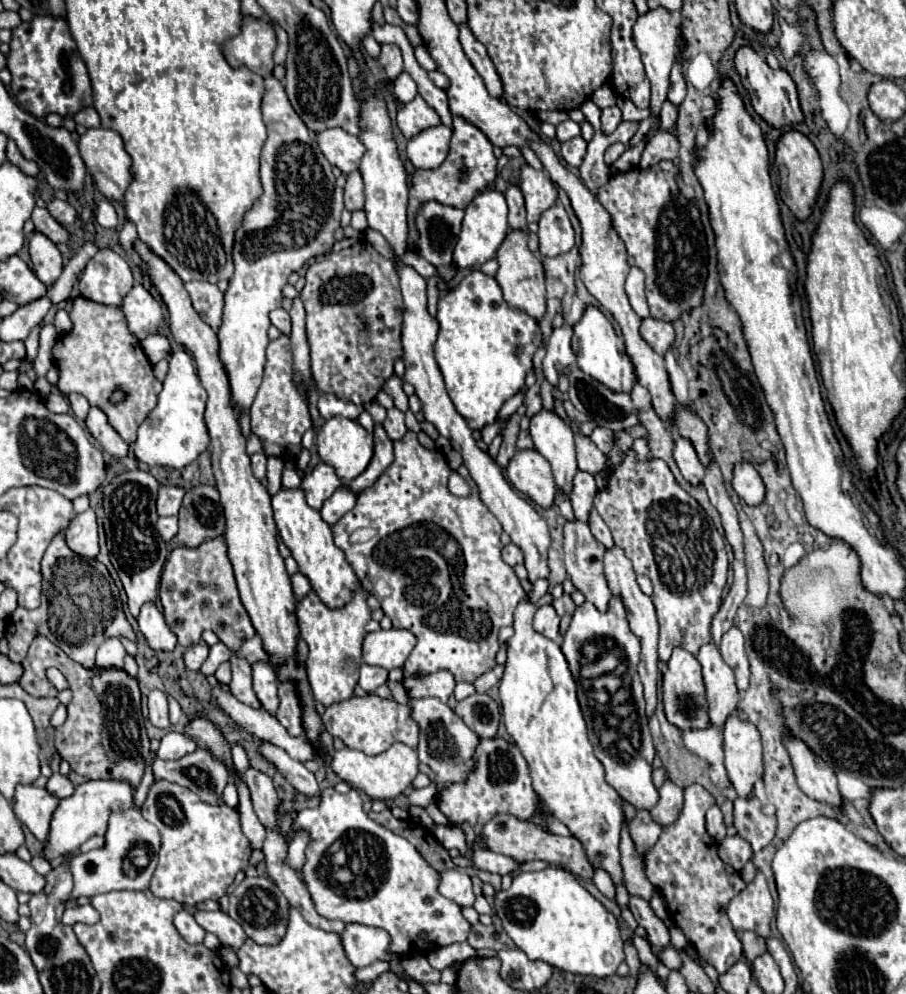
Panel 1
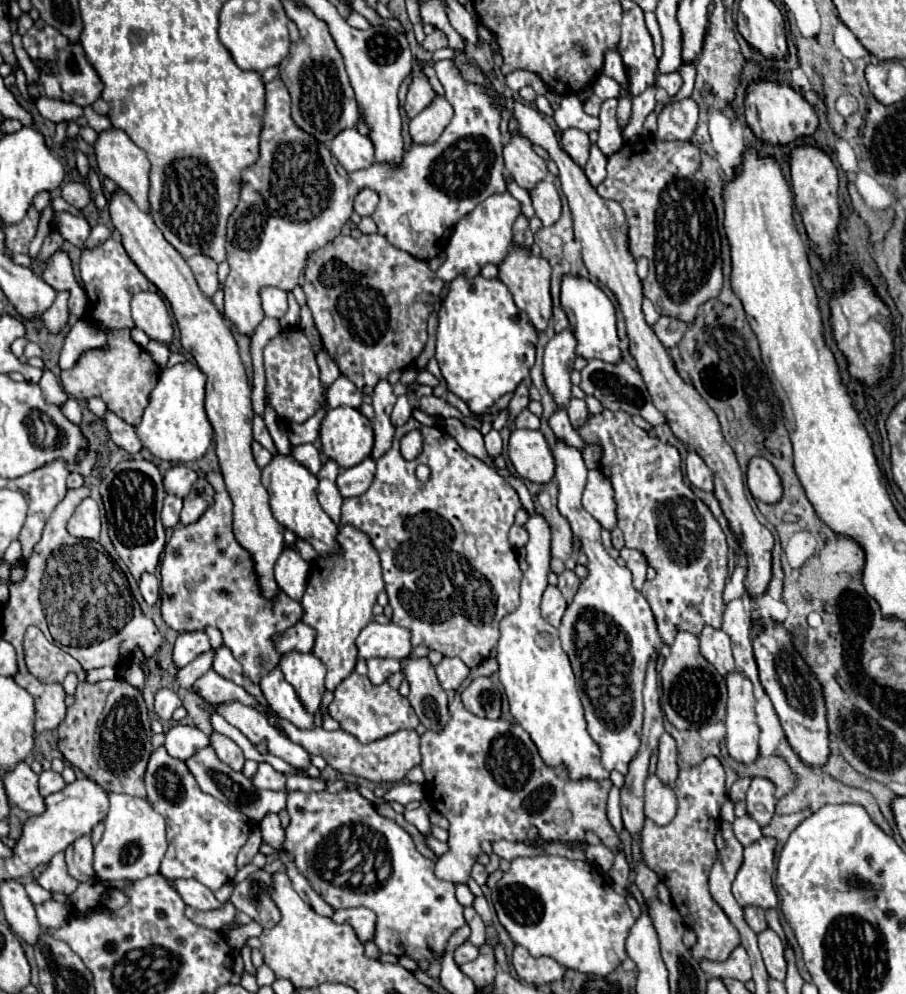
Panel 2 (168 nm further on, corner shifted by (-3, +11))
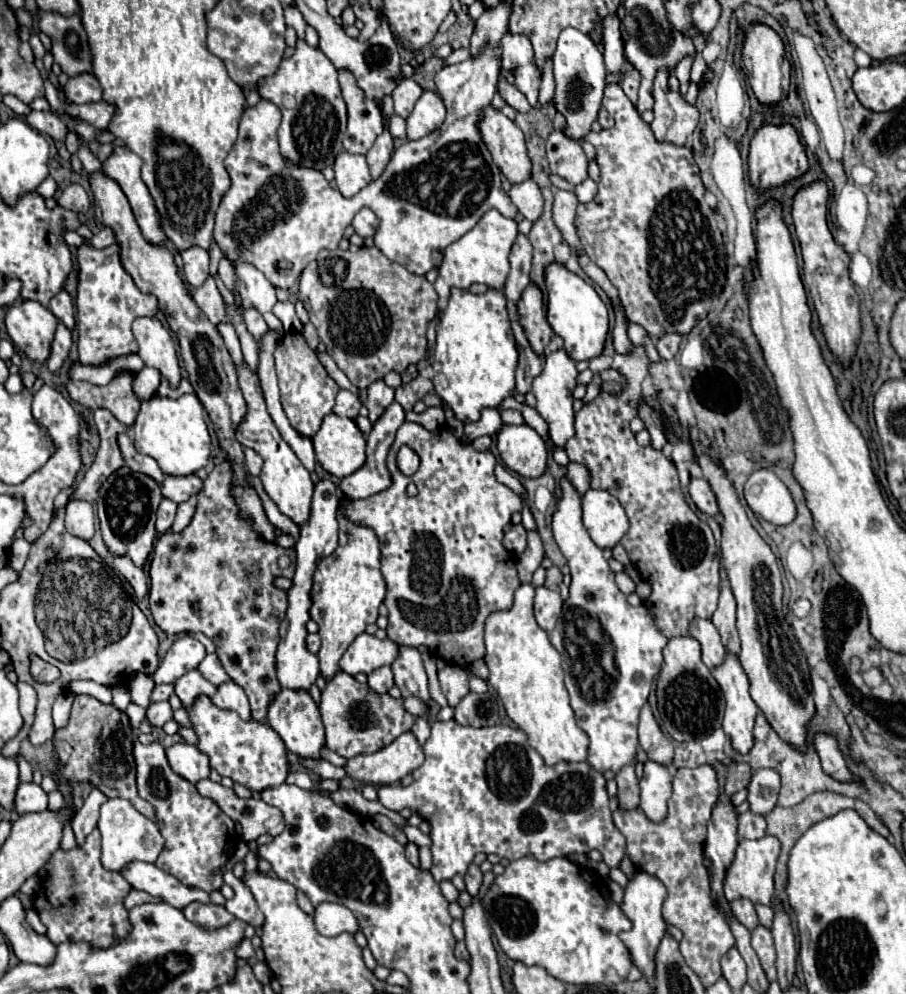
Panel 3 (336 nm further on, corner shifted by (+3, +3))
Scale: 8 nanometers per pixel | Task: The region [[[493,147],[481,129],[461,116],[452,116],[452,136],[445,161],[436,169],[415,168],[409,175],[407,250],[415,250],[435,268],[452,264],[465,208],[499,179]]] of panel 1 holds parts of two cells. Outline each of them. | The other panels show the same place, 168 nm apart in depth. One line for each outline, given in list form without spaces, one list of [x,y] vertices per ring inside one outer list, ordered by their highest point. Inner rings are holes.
[[[452,116],[452,136],[449,151],[445,161],[436,169],[416,169],[409,175],[409,191],[407,206],[408,238],[407,250],[415,250],[418,242],[416,217],[423,203],[435,201],[448,207],[465,210],[468,205],[486,188],[498,181],[496,156],[493,154],[494,145],[481,129],[475,127],[467,119]]]
[[[435,201],[423,203],[416,217],[417,254],[435,268],[451,265],[463,217],[462,209],[441,205]]]

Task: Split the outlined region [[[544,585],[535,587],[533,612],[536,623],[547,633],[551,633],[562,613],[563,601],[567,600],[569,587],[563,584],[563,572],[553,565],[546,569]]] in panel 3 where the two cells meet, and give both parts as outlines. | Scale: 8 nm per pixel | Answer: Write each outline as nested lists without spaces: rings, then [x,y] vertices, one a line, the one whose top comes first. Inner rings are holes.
[[[553,565],[551,568],[546,569],[546,577],[543,586],[546,588],[550,588],[550,590],[554,590],[554,592],[558,592],[558,595],[561,595],[562,601],[567,600],[567,596],[569,595],[569,587],[563,584],[563,572],[558,566]]]
[[[546,586],[535,587],[533,601],[533,612],[536,623],[547,633],[551,633],[562,613],[563,601],[558,592],[546,588]]]

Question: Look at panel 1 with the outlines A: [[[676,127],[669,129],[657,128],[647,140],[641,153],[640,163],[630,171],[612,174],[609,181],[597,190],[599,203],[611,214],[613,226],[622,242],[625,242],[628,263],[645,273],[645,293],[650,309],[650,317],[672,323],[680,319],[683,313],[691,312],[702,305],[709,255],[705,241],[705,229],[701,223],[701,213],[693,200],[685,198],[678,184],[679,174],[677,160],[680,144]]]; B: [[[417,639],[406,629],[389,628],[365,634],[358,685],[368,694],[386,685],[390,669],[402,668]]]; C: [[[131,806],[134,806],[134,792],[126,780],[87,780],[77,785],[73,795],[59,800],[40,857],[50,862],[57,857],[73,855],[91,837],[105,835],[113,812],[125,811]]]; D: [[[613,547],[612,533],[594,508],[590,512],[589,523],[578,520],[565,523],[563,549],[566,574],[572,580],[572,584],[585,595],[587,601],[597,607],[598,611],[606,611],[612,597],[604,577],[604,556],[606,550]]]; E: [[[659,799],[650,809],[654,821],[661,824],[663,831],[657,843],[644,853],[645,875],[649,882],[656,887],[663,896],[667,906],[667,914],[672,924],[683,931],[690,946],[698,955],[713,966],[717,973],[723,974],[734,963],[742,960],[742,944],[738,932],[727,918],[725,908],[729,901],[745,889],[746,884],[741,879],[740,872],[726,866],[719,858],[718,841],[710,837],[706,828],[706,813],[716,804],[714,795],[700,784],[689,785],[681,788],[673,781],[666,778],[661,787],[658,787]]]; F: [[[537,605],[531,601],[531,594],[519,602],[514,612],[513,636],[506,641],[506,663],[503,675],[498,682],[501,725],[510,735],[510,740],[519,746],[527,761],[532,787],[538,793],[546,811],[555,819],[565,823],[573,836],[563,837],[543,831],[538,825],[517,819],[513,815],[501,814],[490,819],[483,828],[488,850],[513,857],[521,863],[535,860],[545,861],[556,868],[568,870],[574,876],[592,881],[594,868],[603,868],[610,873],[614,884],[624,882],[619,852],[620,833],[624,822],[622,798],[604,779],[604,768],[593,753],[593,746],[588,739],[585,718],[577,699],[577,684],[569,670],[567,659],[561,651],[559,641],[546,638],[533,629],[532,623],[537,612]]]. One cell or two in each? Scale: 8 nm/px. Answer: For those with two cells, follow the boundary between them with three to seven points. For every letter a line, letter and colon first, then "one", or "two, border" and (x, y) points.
A: two, border (676, 162), (663, 159), (657, 164), (644, 168), (637, 166)
B: two, border (362, 663), (382, 666), (388, 670)
C: one
D: two, border (588, 523), (587, 526), (592, 535), (606, 549)
E: two, border (683, 788), (683, 801), (680, 812), (674, 821), (663, 828)
F: two, border (574, 835), (584, 851), (594, 867)

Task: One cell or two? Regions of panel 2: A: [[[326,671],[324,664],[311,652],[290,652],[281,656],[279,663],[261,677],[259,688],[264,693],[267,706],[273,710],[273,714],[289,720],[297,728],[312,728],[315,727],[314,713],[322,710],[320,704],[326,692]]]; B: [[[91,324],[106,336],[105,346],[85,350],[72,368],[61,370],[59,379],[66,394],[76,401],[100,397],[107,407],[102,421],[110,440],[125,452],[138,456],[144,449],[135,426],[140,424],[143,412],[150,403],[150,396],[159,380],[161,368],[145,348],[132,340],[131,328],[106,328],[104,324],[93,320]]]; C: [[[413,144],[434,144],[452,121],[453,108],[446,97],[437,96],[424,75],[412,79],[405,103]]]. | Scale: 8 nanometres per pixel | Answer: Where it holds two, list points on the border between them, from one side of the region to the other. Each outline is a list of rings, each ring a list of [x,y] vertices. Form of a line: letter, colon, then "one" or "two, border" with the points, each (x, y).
A: two, border (277, 665), (300, 703), (309, 713), (313, 714)
B: two, border (107, 410), (110, 409), (134, 426)
C: two, border (436, 94), (434, 99), (410, 120)

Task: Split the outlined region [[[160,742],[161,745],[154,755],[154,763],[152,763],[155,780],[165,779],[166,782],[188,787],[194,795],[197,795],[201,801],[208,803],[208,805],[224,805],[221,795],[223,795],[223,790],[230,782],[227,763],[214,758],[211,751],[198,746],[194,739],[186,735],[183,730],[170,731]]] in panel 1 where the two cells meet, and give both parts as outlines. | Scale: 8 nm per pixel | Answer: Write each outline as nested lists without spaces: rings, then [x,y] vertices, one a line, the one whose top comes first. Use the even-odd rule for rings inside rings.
[[[178,730],[176,732],[170,731],[163,739],[160,740],[161,745],[156,752],[156,757],[165,761],[173,761],[185,757],[198,748],[198,744],[186,735],[185,731]]]
[[[198,746],[194,753],[173,761],[165,761],[154,755],[152,766],[155,780],[165,779],[166,782],[188,787],[190,791],[193,791],[194,795],[197,795],[201,801],[208,803],[208,805],[224,805],[221,795],[223,795],[223,790],[225,790],[226,785],[230,782],[230,775],[227,772],[228,766],[227,763],[214,758],[214,755],[207,748]]]

